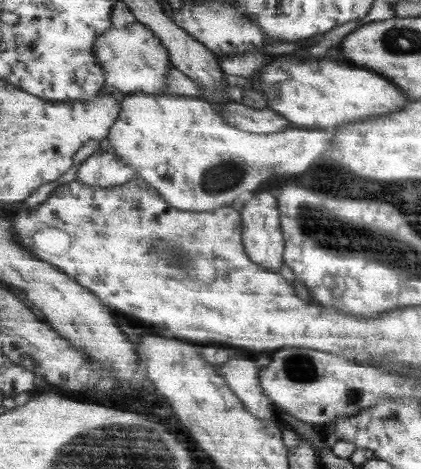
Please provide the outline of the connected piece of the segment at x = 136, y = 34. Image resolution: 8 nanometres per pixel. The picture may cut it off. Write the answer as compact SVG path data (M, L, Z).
M142 22L130 27L112 26L95 42L95 55L98 64L106 71L107 90L121 91L124 96L139 92L146 94L165 94L167 72L172 66L169 51L160 38Z

